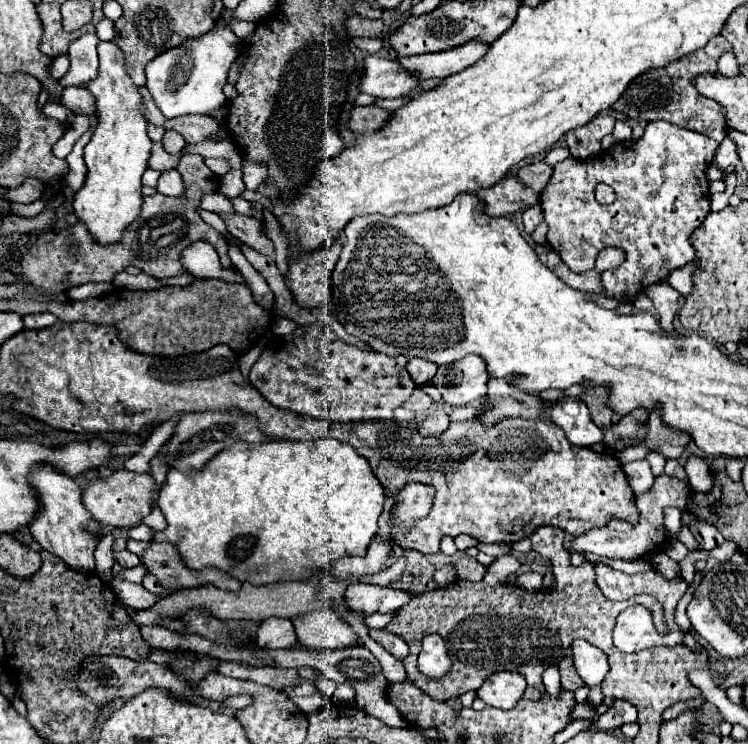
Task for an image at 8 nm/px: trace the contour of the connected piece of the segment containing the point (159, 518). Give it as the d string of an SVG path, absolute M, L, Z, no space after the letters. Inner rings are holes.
M154 504L152 512L148 514L148 518L144 518L142 522L148 524L152 530L164 530L166 528L166 518L164 518L164 514L160 512L160 508L156 504Z

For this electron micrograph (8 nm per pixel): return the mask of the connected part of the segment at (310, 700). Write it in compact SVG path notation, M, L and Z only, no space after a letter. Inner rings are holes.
M314 692L312 696L308 697L296 697L293 699L293 702L307 715L314 714L314 712L318 712L323 707L331 706L331 703L326 700L326 696L322 692Z

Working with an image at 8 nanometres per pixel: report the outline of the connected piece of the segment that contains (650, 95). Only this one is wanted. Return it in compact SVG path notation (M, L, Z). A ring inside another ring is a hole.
M716 36L704 48L676 62L670 62L668 66L662 66L660 70L646 70L640 78L634 78L628 84L628 90L624 90L620 100L614 106L610 106L610 110L616 114L622 114L626 120L636 124L666 120L670 124L696 130L700 134L714 138L716 142L722 142L728 130L724 122L724 106L720 108L718 102L712 102L710 98L700 96L700 92L694 88L694 78L700 74L716 74L720 56L730 50L732 50L732 44L724 36Z

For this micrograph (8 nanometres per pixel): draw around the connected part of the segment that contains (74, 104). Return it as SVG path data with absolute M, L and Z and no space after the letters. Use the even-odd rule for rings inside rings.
M82 86L64 88L60 102L66 108L70 108L74 114L94 114L96 112L96 102L92 94L88 94L88 90L84 90Z

